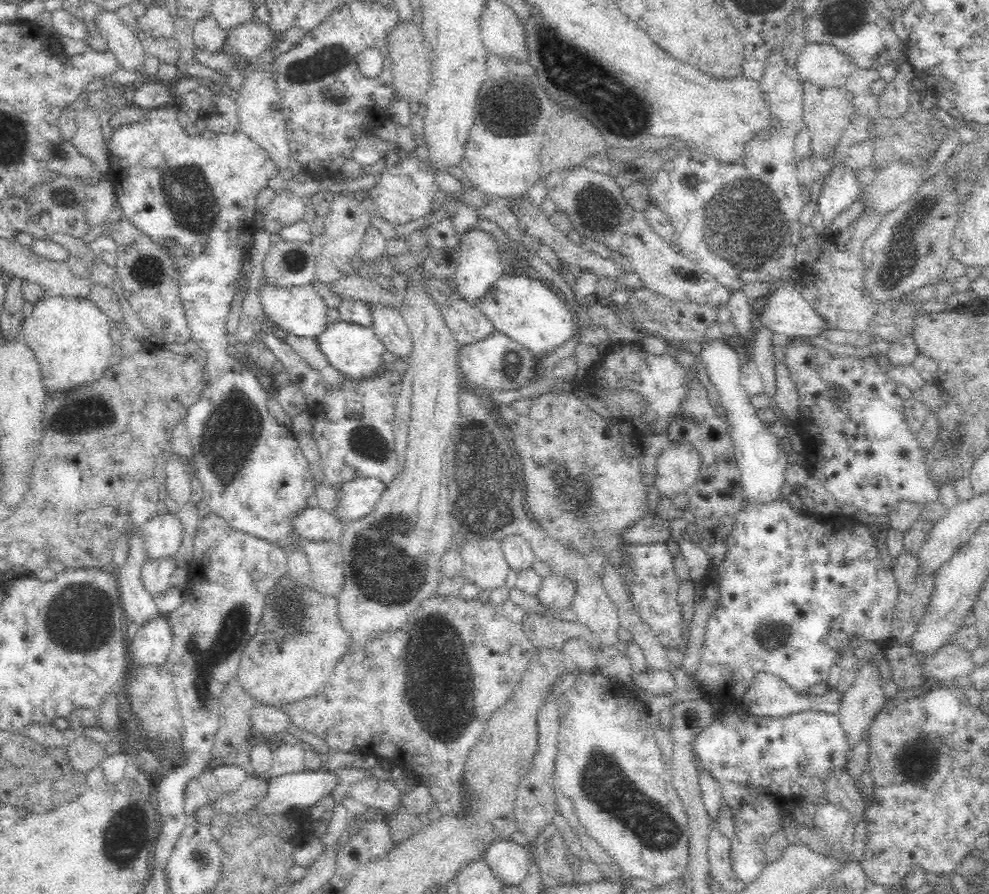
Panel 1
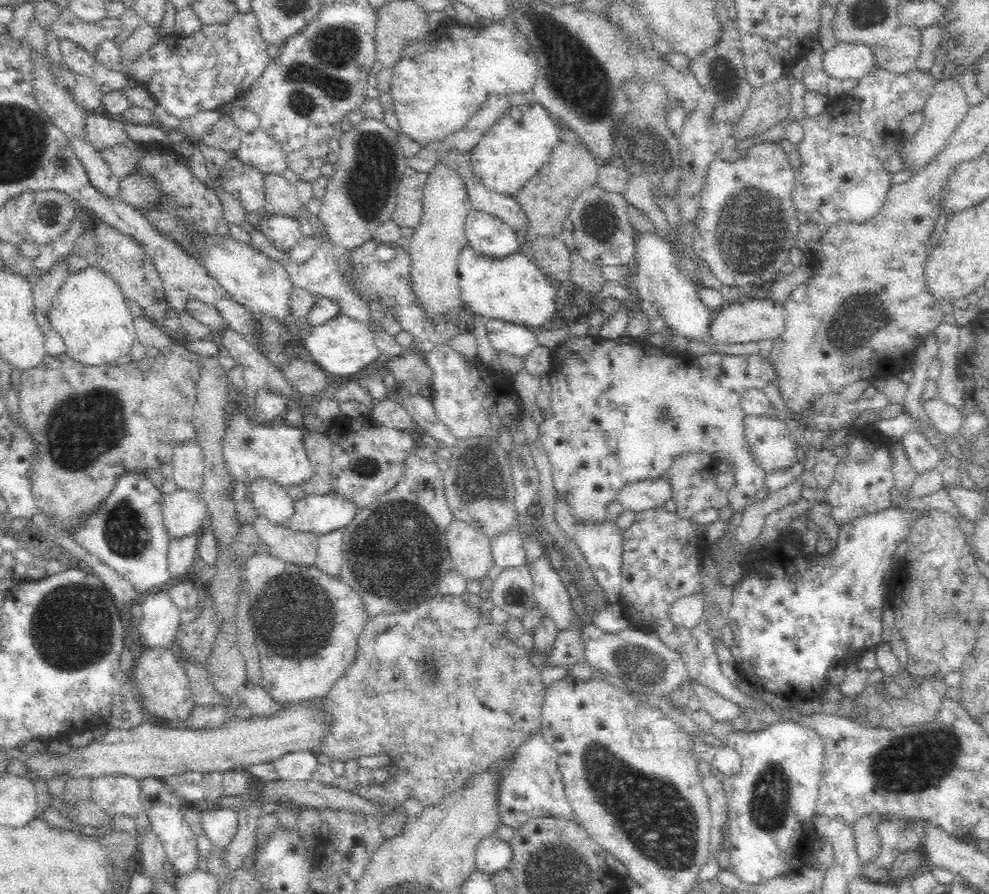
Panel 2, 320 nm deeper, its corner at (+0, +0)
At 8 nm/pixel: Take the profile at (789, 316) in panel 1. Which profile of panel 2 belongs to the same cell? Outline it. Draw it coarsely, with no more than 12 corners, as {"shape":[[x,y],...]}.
{"shape":[[740,298],[714,313],[711,333],[723,344],[776,338],[783,301]]}

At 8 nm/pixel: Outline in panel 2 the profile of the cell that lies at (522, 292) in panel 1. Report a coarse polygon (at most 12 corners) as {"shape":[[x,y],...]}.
{"shape":[[466,246],[458,268],[471,314],[535,333],[559,286],[524,254]]}

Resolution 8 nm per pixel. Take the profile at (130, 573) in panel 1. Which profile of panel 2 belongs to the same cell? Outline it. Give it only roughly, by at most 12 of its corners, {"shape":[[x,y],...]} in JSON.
{"shape":[[122,474],[77,534],[140,597],[171,581],[161,489]]}

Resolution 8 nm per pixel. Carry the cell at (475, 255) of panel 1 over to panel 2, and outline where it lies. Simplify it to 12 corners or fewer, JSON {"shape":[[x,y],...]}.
{"shape":[[473,210],[465,239],[476,255],[512,256],[521,243],[504,222]]}

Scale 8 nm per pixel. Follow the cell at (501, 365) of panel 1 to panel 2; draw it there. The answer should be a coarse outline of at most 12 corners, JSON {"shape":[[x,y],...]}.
{"shape":[[485,320],[490,344],[525,360],[539,345],[524,326]]}

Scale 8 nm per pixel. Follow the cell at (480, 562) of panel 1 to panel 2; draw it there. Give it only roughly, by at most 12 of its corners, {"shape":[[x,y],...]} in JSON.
{"shape":[[454,519],[453,570],[481,581],[495,565],[491,538]]}

